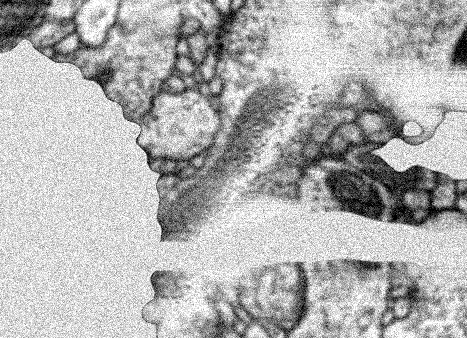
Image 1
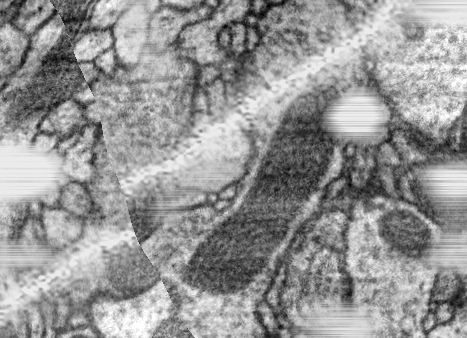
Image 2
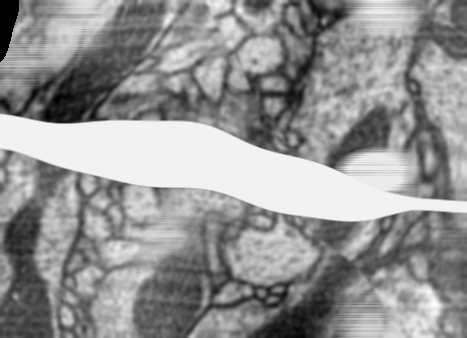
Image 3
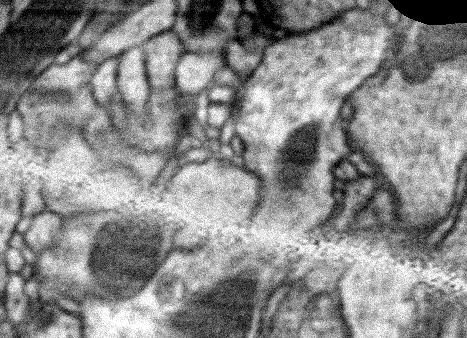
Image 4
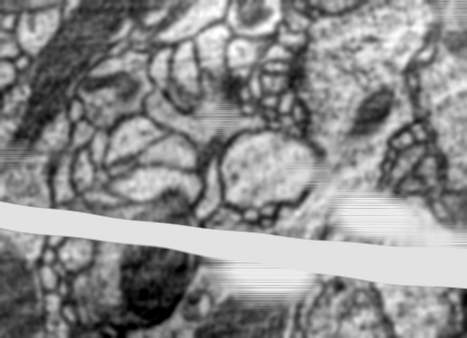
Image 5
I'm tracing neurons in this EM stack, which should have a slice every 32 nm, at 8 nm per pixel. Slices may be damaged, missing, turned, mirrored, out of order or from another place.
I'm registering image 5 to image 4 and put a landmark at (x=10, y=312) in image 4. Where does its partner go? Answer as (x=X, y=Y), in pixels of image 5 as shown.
(x=52, y=334)

